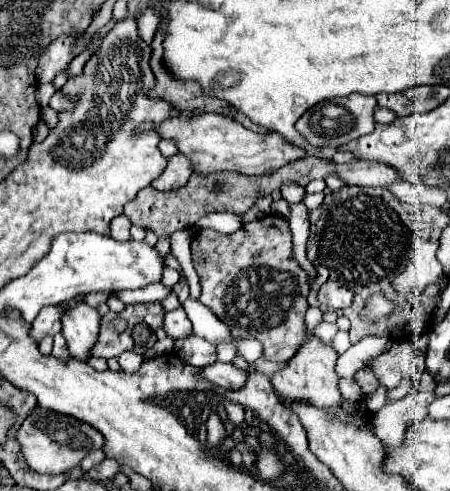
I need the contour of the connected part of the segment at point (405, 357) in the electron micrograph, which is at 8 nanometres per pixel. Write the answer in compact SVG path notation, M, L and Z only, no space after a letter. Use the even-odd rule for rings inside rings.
M395 340L391 348L371 362L373 372L385 388L395 388L405 378L421 378L415 375L419 358L425 364L424 355L418 356L418 351L411 340Z

